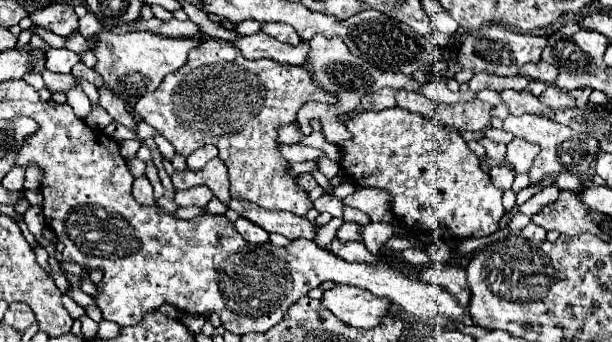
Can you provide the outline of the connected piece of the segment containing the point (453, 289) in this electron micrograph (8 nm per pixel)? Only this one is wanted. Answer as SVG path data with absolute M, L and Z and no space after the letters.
M430 266L428 270L422 270L420 272L420 278L430 282L430 284L436 284L436 286L442 286L444 290L448 290L458 302L460 306L464 306L464 310L468 310L468 302L470 302L470 286L466 282L466 274L464 274L464 268L444 268L444 266Z

